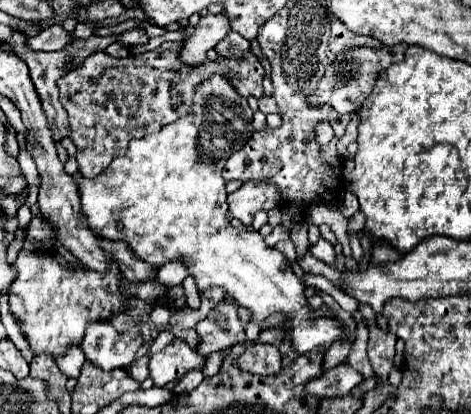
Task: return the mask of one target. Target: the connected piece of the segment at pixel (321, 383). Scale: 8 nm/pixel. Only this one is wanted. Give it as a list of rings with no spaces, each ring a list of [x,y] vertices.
[[[341,363],[323,373],[321,377],[311,379],[305,385],[305,391],[315,397],[343,397],[349,395],[349,391],[361,381],[363,377],[355,369],[351,369],[347,363]]]

